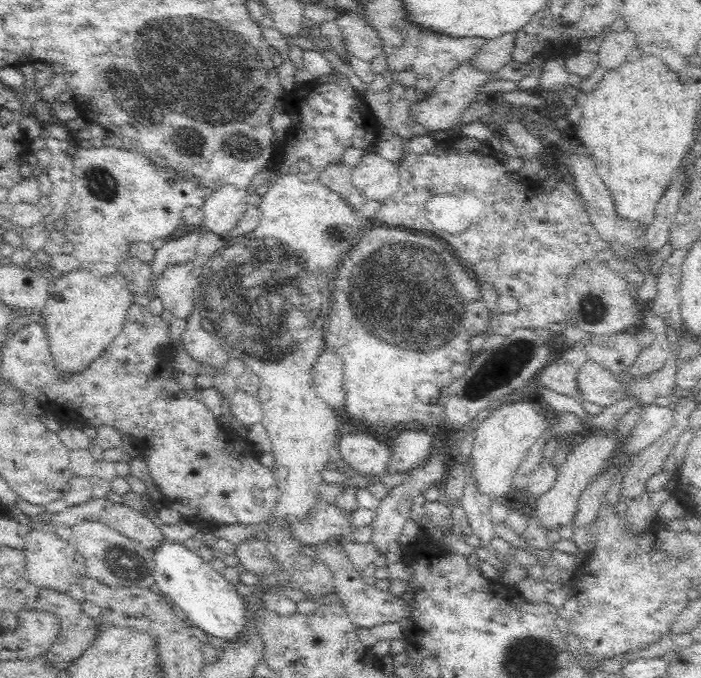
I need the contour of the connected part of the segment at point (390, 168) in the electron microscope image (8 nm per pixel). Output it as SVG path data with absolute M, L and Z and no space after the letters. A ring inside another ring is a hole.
M379 153L363 155L358 166L351 168L351 181L355 188L366 200L378 200L384 202L399 190L401 176L398 172L398 164L384 159Z

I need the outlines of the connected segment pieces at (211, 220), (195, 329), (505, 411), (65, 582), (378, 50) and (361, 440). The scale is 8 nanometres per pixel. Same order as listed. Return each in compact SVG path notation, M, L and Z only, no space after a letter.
M226 185L209 193L201 205L203 224L208 231L226 237L246 212L249 192L234 185Z
M192 313L186 319L187 326L182 334L184 350L195 361L205 363L212 370L223 365L230 356L220 343L215 341L214 335L203 330L198 313Z
M524 399L511 405L496 404L490 417L475 428L471 453L473 478L479 491L493 501L504 501L513 493L512 479L519 466L533 444L546 436L549 417L539 414L539 406L536 399Z
M53 528L31 529L22 551L29 580L37 587L68 593L70 586L78 582L80 570L72 566L76 552L60 540Z
M346 11L338 16L336 24L340 28L341 39L344 40L345 50L348 54L352 54L358 59L372 62L377 56L382 55L383 43L377 32L370 25L367 25L366 21L367 19L364 19L362 15L353 11Z
M346 434L338 440L337 444L342 461L350 464L353 472L374 476L388 474L387 467L389 466L391 450L385 443L376 440L373 434Z

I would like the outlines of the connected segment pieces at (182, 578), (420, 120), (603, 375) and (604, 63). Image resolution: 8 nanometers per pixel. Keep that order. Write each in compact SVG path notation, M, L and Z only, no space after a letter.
M164 539L164 542L155 548L153 559L153 577L157 588L164 595L170 596L171 605L183 617L208 635L222 638L224 642L237 641L245 637L245 600L222 572L212 569L210 562L205 562L182 543L176 544L168 539Z
M471 63L462 64L458 68L454 68L452 72L448 72L446 76L435 86L432 94L424 100L414 103L410 110L413 123L422 124L430 133L436 130L446 130L446 128L455 127L465 108L479 97L476 95L476 88L487 83L489 80L496 79L496 72L482 72Z
M590 359L580 367L576 381L578 381L582 402L608 407L628 398L619 377Z
M628 29L603 35L602 44L597 52L599 67L606 72L624 64L635 46L635 38L634 32Z

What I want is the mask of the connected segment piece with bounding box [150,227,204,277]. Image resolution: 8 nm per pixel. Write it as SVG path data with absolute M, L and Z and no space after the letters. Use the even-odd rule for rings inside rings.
M196 227L186 230L186 235L177 239L167 239L161 248L156 250L153 263L150 265L154 276L160 276L168 266L184 264L192 261L195 257L195 250L198 246L200 233Z

